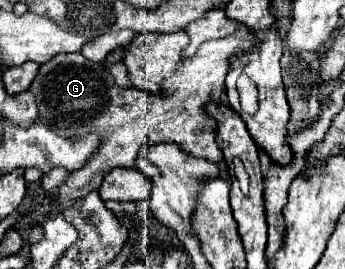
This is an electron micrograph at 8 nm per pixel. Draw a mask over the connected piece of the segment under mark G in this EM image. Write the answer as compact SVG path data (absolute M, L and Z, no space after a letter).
M243 24L227 38L203 42L195 56L187 58L171 78L161 82L165 92L161 96L137 88L119 88L103 64L89 62L81 54L59 54L47 64L41 64L37 78L29 88L37 98L39 118L49 126L53 124L53 130L63 138L73 138L81 132L93 130L103 136L103 142L93 154L91 162L69 174L61 188L61 202L69 206L77 198L97 190L103 176L113 168L135 170L139 150L145 144L175 142L177 146L183 146L187 154L195 154L225 166L223 154L215 142L219 124L215 118L207 118L205 106L211 102L225 102L225 76L231 70L231 58L251 52L255 46L259 46L259 42L261 40Z

